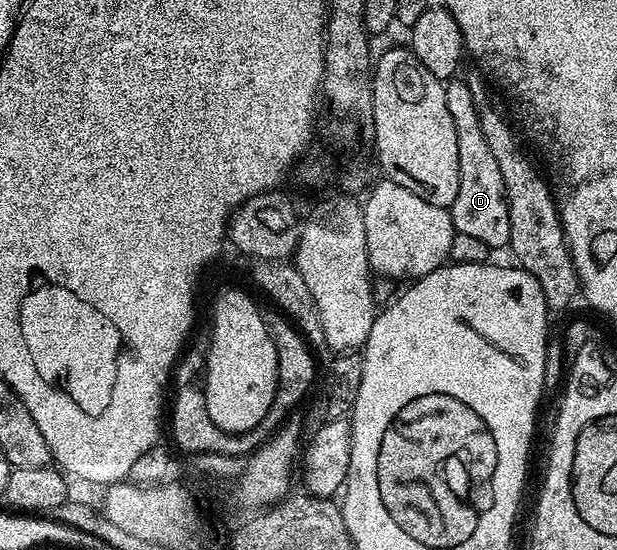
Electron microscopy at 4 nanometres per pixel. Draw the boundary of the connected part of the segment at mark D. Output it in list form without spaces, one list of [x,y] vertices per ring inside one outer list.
[[[459,78],[446,81],[445,102],[449,105],[449,114],[453,117],[453,130],[457,130],[457,170],[460,181],[457,182],[457,198],[450,206],[451,221],[456,232],[470,234],[471,237],[485,242],[488,250],[506,249],[511,243],[509,234],[509,206],[505,180],[501,178],[501,166],[481,134],[479,121],[480,107],[477,98],[472,95],[467,84]]]

